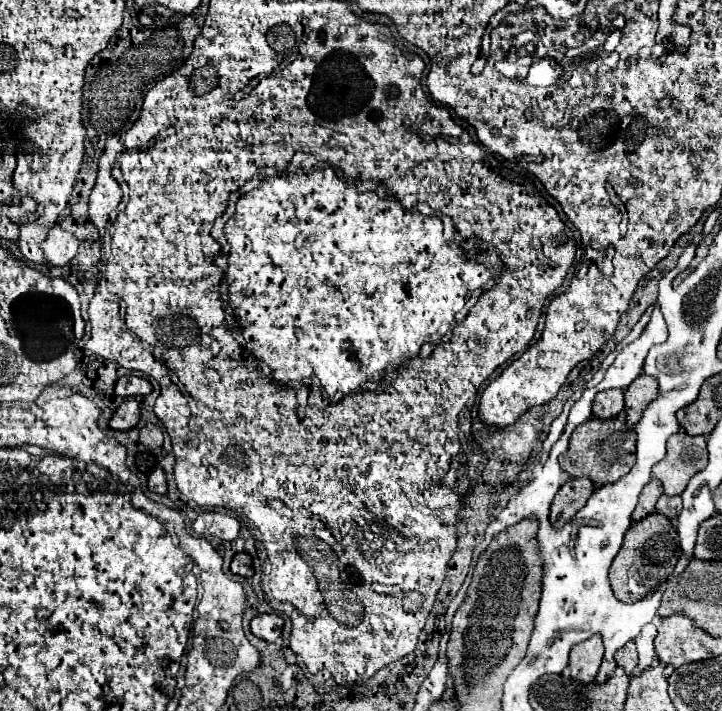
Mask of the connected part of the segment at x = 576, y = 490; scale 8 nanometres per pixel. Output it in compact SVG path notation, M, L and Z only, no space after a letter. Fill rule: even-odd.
M570 478L554 496L550 508L550 524L554 528L562 528L590 498L594 492L594 484L588 478Z

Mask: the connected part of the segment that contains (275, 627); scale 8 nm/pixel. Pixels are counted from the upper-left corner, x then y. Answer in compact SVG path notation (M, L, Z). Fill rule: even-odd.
M258 614L250 622L250 630L254 636L266 642L274 642L282 632L282 624L284 620L278 614Z

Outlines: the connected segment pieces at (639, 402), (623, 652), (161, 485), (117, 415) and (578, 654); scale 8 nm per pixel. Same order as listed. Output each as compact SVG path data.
M640 374L630 388L624 392L624 402L626 402L626 420L628 424L636 424L650 400L656 398L658 392L658 382L652 376Z
M634 640L626 642L624 648L616 650L614 658L616 658L616 664L618 664L618 666L622 666L628 674L632 674L632 670L634 670L636 664L638 664L638 656L636 656L636 644L634 644Z
M154 466L148 474L148 490L156 494L166 494L166 476L160 466Z
M128 398L116 408L116 412L112 414L108 426L112 430L130 430L130 428L134 428L138 424L138 418L140 418L138 402L134 398Z
M598 634L576 644L570 650L572 678L580 680L580 682L592 682L596 678L598 668L600 668L602 654L604 654L604 644L602 644L602 638Z

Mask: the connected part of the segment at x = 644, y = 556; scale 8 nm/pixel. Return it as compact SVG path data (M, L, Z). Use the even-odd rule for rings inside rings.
M652 512L644 520L634 522L628 528L624 544L610 566L610 584L616 598L622 602L636 602L654 592L656 586L660 586L660 582L664 582L674 572L680 552L678 534L666 516Z

